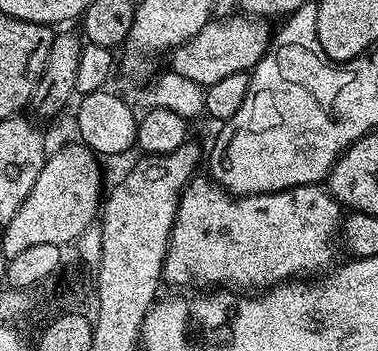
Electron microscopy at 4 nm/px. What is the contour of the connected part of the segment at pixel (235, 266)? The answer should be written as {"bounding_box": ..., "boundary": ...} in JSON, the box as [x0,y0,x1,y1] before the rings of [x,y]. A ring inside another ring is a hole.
{"bounding_box":[163,178,342,290],"boundary":[[[193,178],[188,187],[180,196],[180,204],[176,210],[176,221],[172,227],[172,233],[168,239],[168,257],[164,260],[163,279],[172,284],[177,284],[180,290],[216,290],[223,286],[228,290],[244,290],[240,288],[252,288],[248,290],[267,290],[275,288],[277,284],[289,282],[297,278],[307,277],[307,272],[316,272],[324,268],[332,260],[332,239],[337,239],[338,229],[342,224],[342,208],[337,204],[331,192],[315,184],[303,184],[286,192],[267,192],[257,196],[234,196],[221,188],[211,178]]]}

